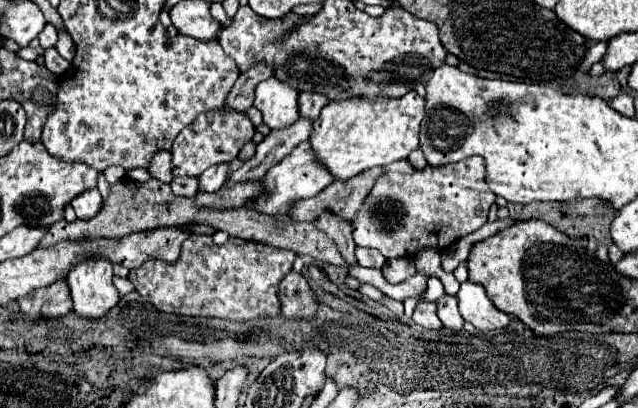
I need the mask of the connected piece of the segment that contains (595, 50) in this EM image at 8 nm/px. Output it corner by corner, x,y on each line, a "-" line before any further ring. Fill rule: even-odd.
594,43
594,45
588,49
588,55
586,55
584,63
582,63
582,71
584,71
584,73
588,73
590,67
602,59
602,53
606,51
606,45
608,45
608,43

